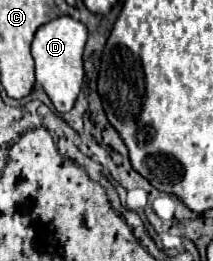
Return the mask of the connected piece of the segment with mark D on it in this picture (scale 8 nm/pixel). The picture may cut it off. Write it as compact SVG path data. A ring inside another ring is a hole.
M59 16L35 32L31 54L35 60L37 82L47 92L51 104L57 112L69 112L77 100L77 94L83 84L83 48L87 42L87 28L83 22L73 20L71 16Z

